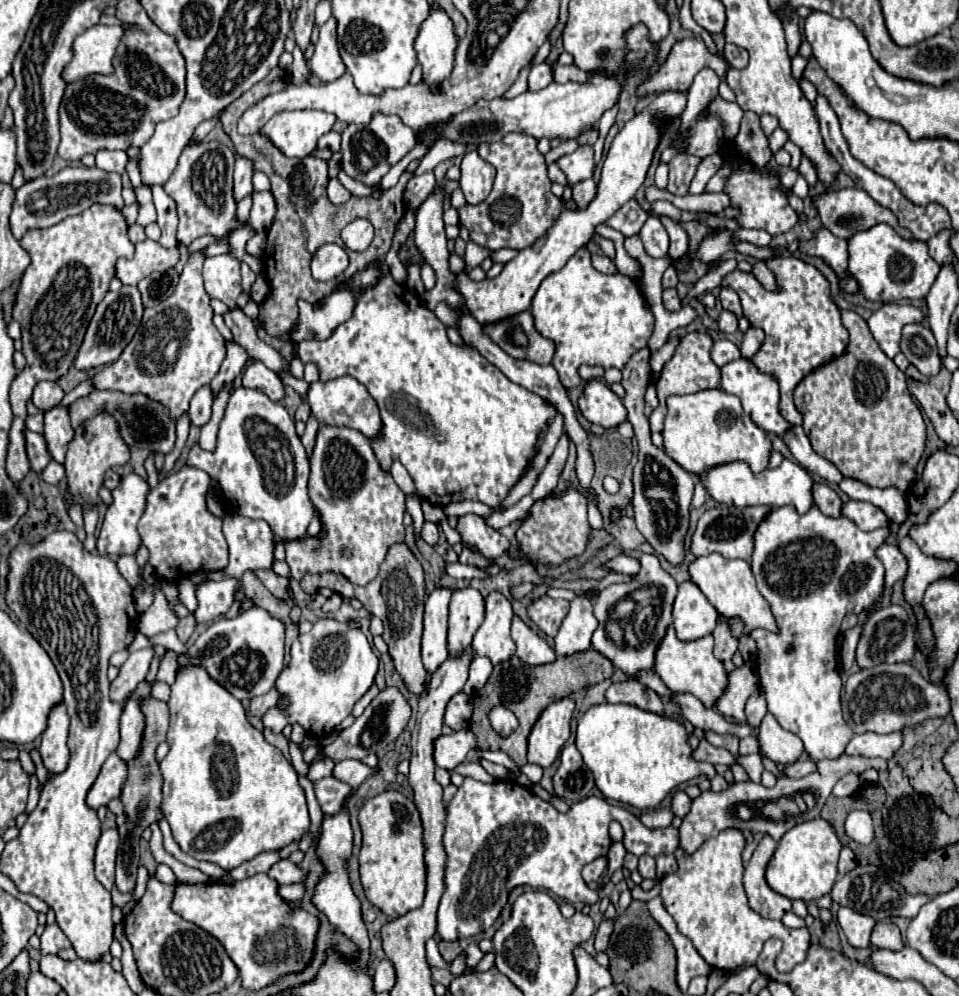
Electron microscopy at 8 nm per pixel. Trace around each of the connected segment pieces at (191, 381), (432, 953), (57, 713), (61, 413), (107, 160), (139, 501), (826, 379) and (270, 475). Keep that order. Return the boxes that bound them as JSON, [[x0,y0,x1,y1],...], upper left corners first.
[[93,251,225,423],[427,939,451,969],[41,703,69,773],[45,407,73,463],[95,149,127,173],[97,473,149,555],[795,311,925,491],[185,387,315,543]]

